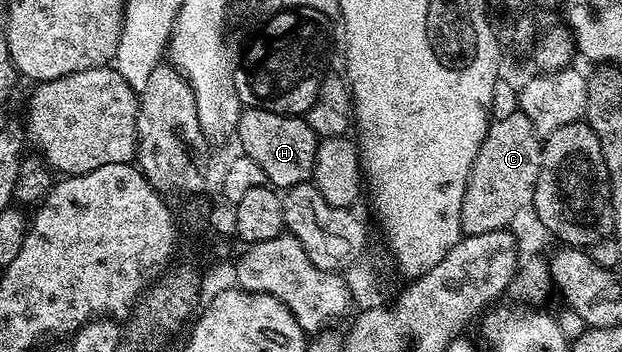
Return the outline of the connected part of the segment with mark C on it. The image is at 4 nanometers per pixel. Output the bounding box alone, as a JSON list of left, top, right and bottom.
[460,110,549,257]

